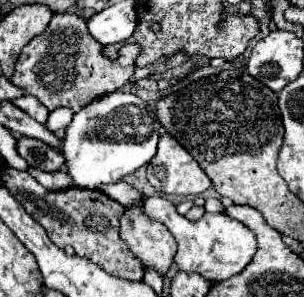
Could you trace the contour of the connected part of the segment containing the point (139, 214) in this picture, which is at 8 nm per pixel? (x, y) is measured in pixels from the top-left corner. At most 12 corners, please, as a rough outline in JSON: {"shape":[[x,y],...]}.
{"shape":[[125,207],[119,233],[143,265],[161,275],[177,243],[165,225]]}

